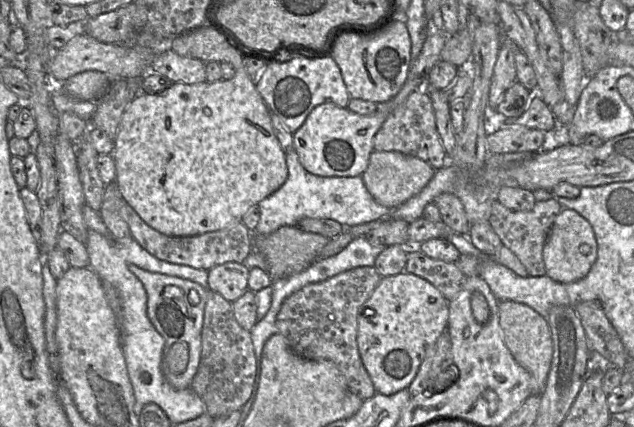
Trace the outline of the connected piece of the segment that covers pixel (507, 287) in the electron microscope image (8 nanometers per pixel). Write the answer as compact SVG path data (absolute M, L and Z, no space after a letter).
M453 232L449 235L450 240L458 249L460 254L473 255L479 258L479 275L488 283L492 292L499 301L511 300L526 304L547 319L547 314L553 305L572 305L570 297L565 289L565 284L557 282L547 274L540 277L518 276L511 269L497 263L491 257L484 255L473 246L469 234L458 234Z

